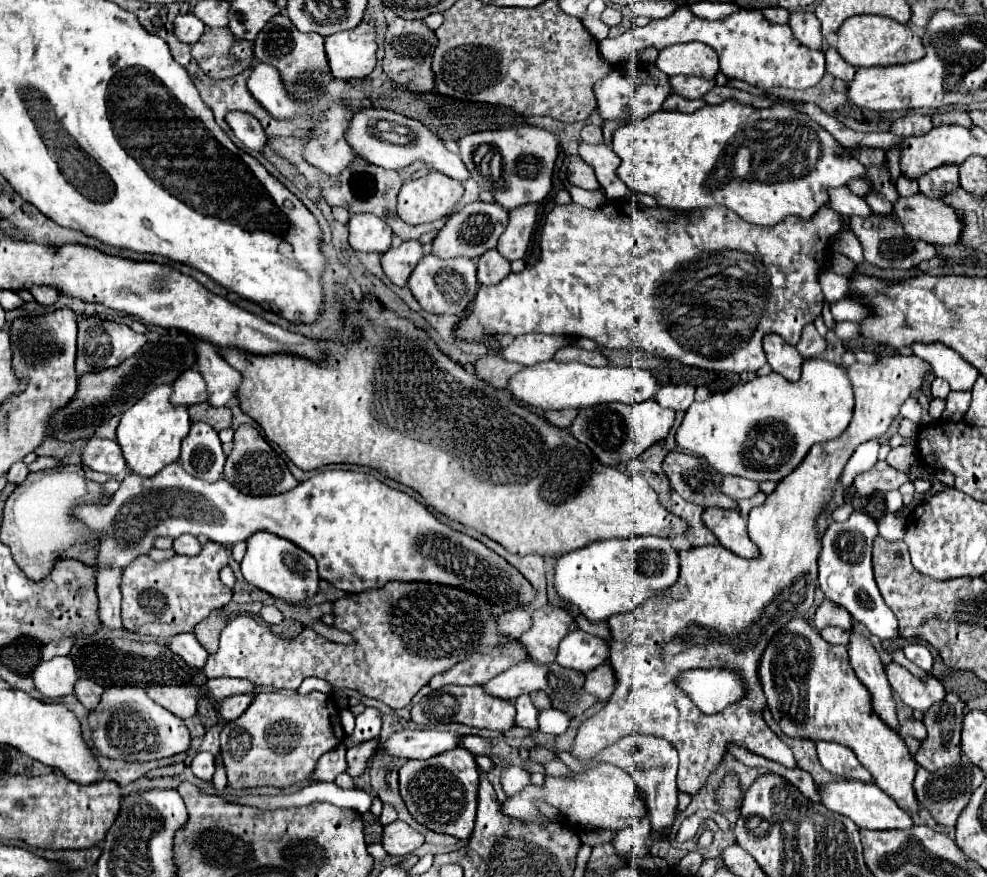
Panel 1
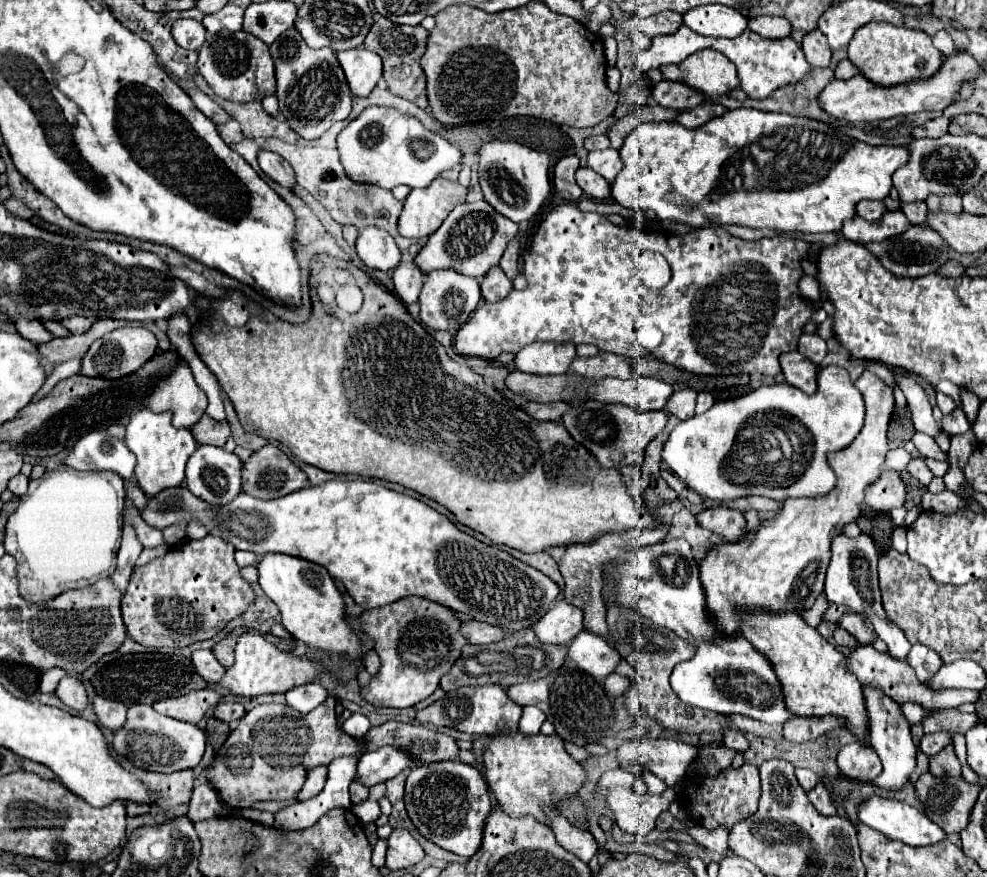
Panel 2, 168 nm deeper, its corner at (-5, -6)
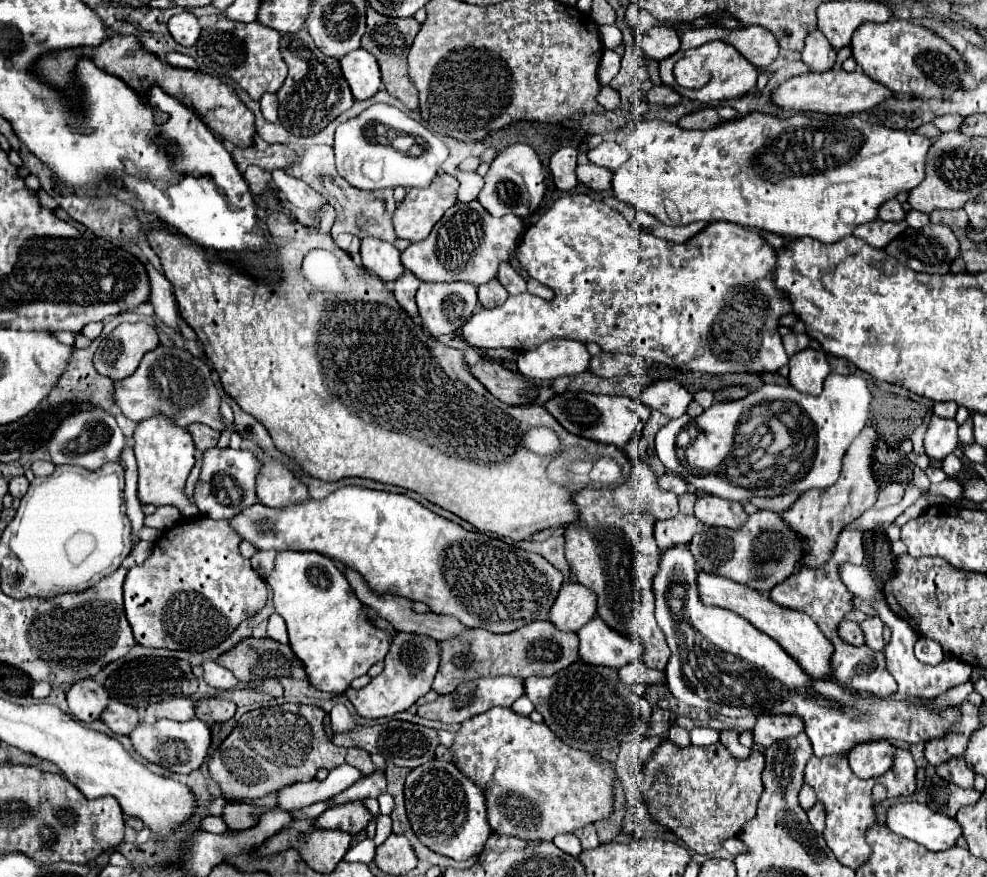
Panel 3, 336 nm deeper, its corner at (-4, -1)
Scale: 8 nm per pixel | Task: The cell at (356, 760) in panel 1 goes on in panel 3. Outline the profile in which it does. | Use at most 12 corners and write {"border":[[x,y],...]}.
{"border":[[362,801],[336,805],[316,819],[324,829],[362,833],[374,817]]}

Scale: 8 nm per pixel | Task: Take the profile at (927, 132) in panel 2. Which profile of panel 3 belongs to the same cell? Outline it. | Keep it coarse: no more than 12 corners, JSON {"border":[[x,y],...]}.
{"border":[[936,117],[932,123],[942,131],[960,131],[964,117]]}

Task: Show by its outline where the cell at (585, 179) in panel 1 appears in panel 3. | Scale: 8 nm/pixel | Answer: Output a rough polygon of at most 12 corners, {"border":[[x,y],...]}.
{"border":[[592,163],[578,165],[582,185],[594,191],[612,187],[612,171]]}

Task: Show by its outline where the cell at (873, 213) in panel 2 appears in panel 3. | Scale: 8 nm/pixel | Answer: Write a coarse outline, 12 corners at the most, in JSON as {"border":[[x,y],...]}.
{"border":[[886,201],[878,217],[882,221],[902,221],[906,217],[902,205]]}

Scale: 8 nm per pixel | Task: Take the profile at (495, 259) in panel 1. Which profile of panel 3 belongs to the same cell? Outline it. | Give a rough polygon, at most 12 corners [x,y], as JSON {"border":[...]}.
{"border":[[498,279],[478,287],[482,307],[498,307],[508,299]]}

